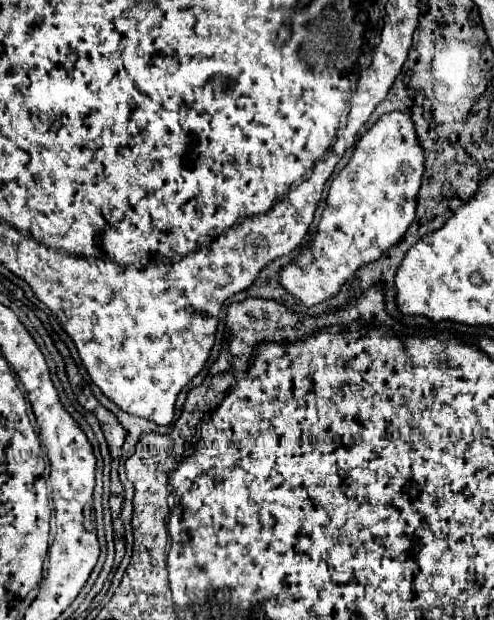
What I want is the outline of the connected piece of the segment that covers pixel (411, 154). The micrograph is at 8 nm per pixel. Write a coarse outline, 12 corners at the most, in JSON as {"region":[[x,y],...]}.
{"region":[[383,114],[331,182],[313,262],[279,270],[321,304],[415,220],[425,150]]}

